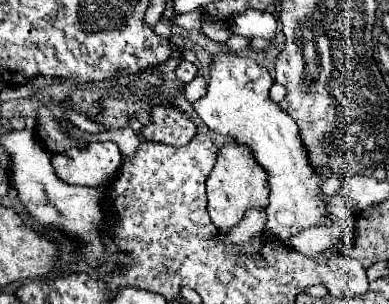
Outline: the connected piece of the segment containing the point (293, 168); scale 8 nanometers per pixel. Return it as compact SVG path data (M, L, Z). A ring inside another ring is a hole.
M218 54L212 62L208 94L194 104L194 110L214 134L228 136L230 140L248 146L256 162L266 170L270 206L266 208L268 218L264 236L286 242L300 230L328 224L330 218L326 214L326 202L318 196L320 178L312 172L312 166L304 156L296 122L268 98L270 86L272 78L262 64L246 56Z

